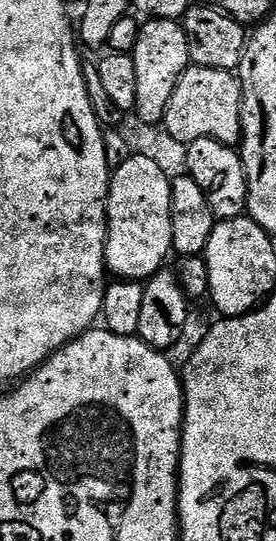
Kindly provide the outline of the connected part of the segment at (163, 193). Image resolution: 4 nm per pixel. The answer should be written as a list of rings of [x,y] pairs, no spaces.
[[[131,153],[130,158],[112,171],[110,176],[110,191],[106,197],[106,268],[115,279],[118,280],[145,280],[150,278],[156,271],[167,265],[166,257],[171,257],[174,245],[172,244],[172,192],[170,184],[172,179],[160,170],[159,165],[148,157],[137,153]]]

